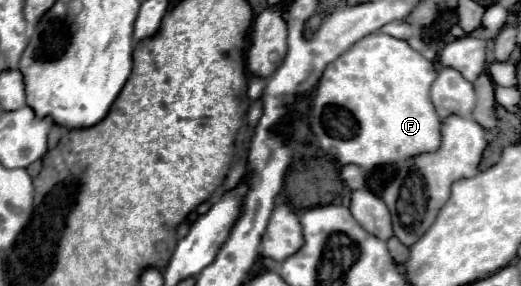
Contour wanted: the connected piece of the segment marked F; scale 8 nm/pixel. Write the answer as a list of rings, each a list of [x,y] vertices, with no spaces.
[[[374,32],[358,40],[346,54],[338,56],[322,74],[312,112],[308,118],[310,130],[316,134],[320,148],[338,164],[356,164],[372,170],[382,164],[402,162],[414,158],[414,154],[426,154],[440,146],[440,124],[434,104],[430,102],[430,86],[436,78],[436,66],[420,52],[412,50],[408,42],[392,38],[382,32]]]

